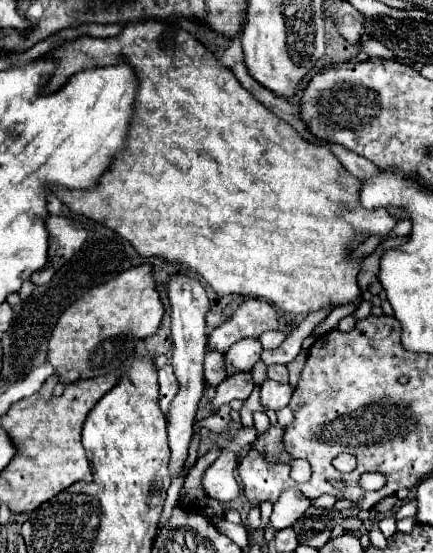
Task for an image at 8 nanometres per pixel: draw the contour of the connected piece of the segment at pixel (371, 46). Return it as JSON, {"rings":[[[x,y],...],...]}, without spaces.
{"rings":[[[366,38],[366,42],[362,42],[362,46],[358,46],[362,52],[366,52],[370,58],[380,56],[380,58],[392,58],[392,52],[378,40],[374,38]]]}

